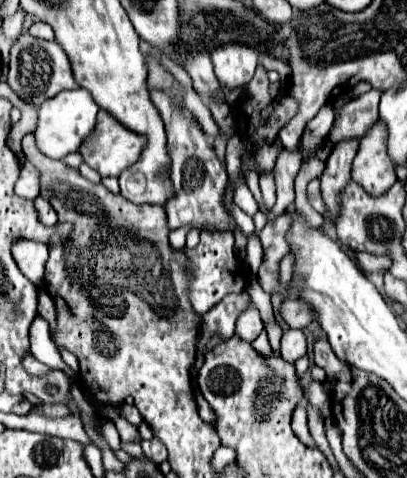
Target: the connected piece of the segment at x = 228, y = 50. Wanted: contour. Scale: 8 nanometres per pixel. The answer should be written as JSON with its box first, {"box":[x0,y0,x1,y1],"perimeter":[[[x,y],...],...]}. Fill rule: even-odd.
{"box":[212,44,258,88],"perimeter":[[[226,44],[216,48],[212,54],[214,74],[220,80],[220,84],[228,88],[242,88],[250,78],[254,76],[256,62],[258,62],[258,50],[248,48],[242,44]]]}

